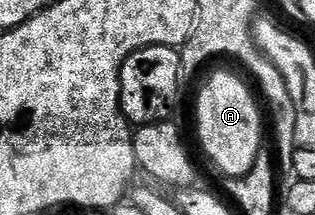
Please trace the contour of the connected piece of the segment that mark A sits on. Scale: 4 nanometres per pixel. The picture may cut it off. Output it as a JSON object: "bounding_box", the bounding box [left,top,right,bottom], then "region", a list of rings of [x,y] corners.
{"bounding_box":[195,72,264,178],"region":[[[215,72],[207,80],[207,85],[199,92],[199,101],[195,104],[195,120],[199,123],[199,140],[207,151],[207,156],[224,172],[224,177],[238,178],[253,166],[257,154],[264,147],[263,120],[259,117],[259,108],[255,105],[256,93],[246,88],[231,72]]]}

